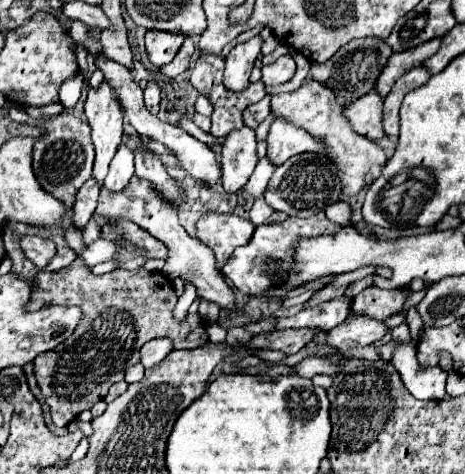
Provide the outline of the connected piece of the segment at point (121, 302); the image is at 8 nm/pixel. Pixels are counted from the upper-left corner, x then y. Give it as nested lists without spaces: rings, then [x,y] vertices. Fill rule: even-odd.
[[[26,235],[20,239],[20,247],[39,268],[33,278],[37,292],[28,301],[25,311],[34,312],[49,305],[69,305],[80,307],[84,313],[68,341],[34,359],[34,375],[42,397],[50,405],[56,427],[66,427],[82,411],[104,399],[110,385],[124,379],[124,371],[140,361],[140,349],[146,341],[170,337],[176,349],[194,349],[208,343],[204,319],[200,315],[188,315],[184,323],[178,323],[172,317],[176,295],[172,283],[162,273],[146,273],[140,267],[134,271],[116,269],[112,273],[92,275],[90,267],[78,258],[65,269],[49,273],[42,268],[56,253],[54,242],[38,235]]]

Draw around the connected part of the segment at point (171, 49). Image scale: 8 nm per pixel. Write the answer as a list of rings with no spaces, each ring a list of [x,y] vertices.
[[[148,31],[146,33],[146,51],[152,65],[162,67],[174,59],[178,49],[182,47],[186,35],[168,33],[168,31]]]

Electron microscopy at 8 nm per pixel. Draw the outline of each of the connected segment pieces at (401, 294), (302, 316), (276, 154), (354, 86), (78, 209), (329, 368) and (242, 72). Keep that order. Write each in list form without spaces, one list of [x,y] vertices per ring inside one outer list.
[[[370,287],[352,299],[352,311],[358,315],[366,315],[366,317],[384,321],[390,315],[402,311],[402,305],[408,299],[408,295],[410,295],[410,289],[406,289],[406,291],[402,291],[402,289],[384,291],[378,287]]]
[[[338,297],[326,301],[318,307],[308,307],[294,317],[280,317],[274,321],[276,329],[300,329],[300,327],[318,327],[324,332],[342,323],[351,309],[350,300]]]
[[[276,119],[272,125],[270,125],[270,131],[268,131],[268,137],[266,137],[266,145],[268,145],[268,151],[266,151],[266,157],[276,165],[280,167],[282,163],[286,163],[290,157],[294,155],[300,155],[300,153],[320,153],[320,143],[306,131],[290,125],[288,121],[284,119]]]
[[[354,39],[350,41],[346,47],[342,47],[330,61],[326,61],[324,65],[322,63],[312,63],[312,77],[320,83],[324,83],[326,87],[334,89],[338,97],[342,97],[346,103],[366,95],[368,91],[372,91],[380,71],[384,69],[384,65],[388,63],[392,55],[392,49],[386,45],[386,41],[380,41],[380,39]]]
[[[88,179],[80,191],[76,193],[76,203],[74,203],[74,215],[72,215],[72,223],[76,223],[76,227],[84,229],[86,223],[90,221],[96,205],[98,205],[98,191],[100,187],[96,185],[94,179]]]
[[[312,357],[312,359],[306,359],[300,365],[296,365],[294,371],[300,377],[308,377],[308,379],[312,379],[318,373],[324,373],[324,375],[334,377],[336,373],[340,373],[340,365],[338,363],[332,363],[332,361],[324,359],[324,357]]]
[[[252,37],[250,41],[236,45],[230,55],[226,57],[226,69],[224,69],[224,87],[230,91],[244,91],[248,87],[248,77],[254,67],[256,57],[260,55],[260,37]]]

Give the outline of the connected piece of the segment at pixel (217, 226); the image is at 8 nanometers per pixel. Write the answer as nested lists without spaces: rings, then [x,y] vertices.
[[[206,213],[196,223],[198,239],[216,255],[216,269],[222,269],[232,251],[240,245],[246,245],[252,233],[254,225],[238,215]]]

